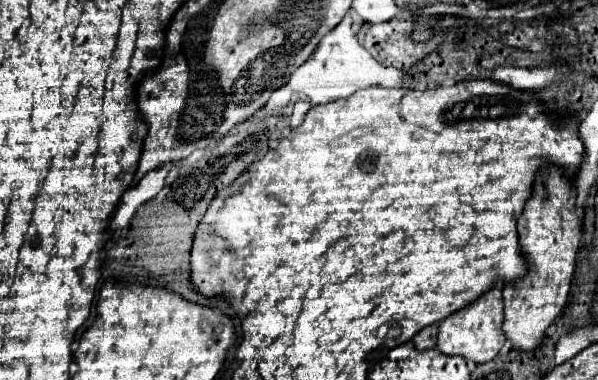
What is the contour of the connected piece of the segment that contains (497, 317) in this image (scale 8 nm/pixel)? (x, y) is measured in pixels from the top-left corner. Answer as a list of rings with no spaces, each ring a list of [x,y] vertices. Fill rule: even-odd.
[[[494,286],[486,294],[482,294],[476,302],[470,302],[466,308],[458,310],[456,314],[444,318],[438,326],[438,350],[448,356],[462,356],[464,360],[472,360],[476,364],[492,360],[500,348],[504,346],[506,338],[502,334],[502,290]]]

